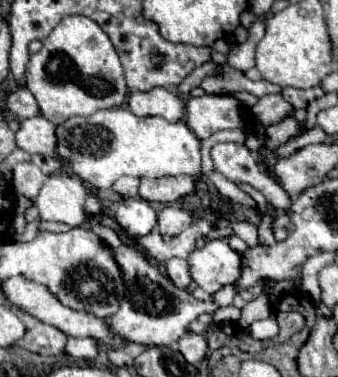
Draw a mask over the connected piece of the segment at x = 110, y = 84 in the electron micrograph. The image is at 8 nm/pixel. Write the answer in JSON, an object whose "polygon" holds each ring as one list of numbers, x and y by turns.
{"polygon":[[65,16,57,24,43,40,43,48,31,54,25,78,41,114,53,124,61,124,69,116,91,116,101,108,121,106,127,98,123,68,109,36,85,16]]}

